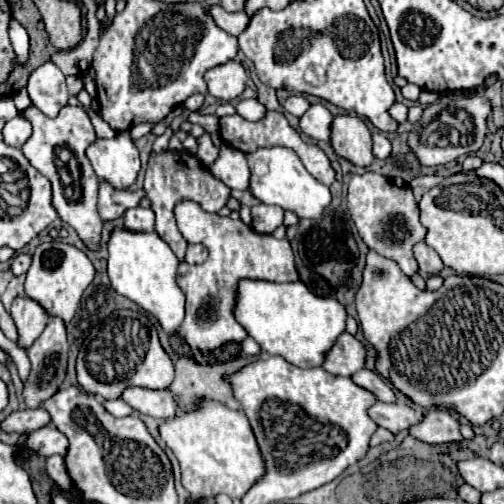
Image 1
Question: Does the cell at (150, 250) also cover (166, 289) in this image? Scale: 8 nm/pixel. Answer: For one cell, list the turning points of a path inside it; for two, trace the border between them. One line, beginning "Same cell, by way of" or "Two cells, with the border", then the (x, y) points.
Same cell, by way of (159, 270)

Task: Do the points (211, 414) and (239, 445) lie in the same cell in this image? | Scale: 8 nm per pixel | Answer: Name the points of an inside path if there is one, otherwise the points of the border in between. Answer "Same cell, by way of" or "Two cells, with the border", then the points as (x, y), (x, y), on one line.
Same cell, by way of (228, 429)

